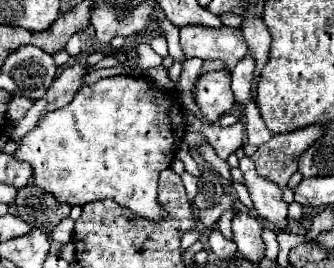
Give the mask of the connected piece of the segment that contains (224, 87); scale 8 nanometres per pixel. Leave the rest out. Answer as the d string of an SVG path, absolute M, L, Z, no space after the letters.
M224 70L224 72L210 72L200 76L196 82L194 100L210 122L216 122L220 116L228 114L230 108L234 106L230 72Z

